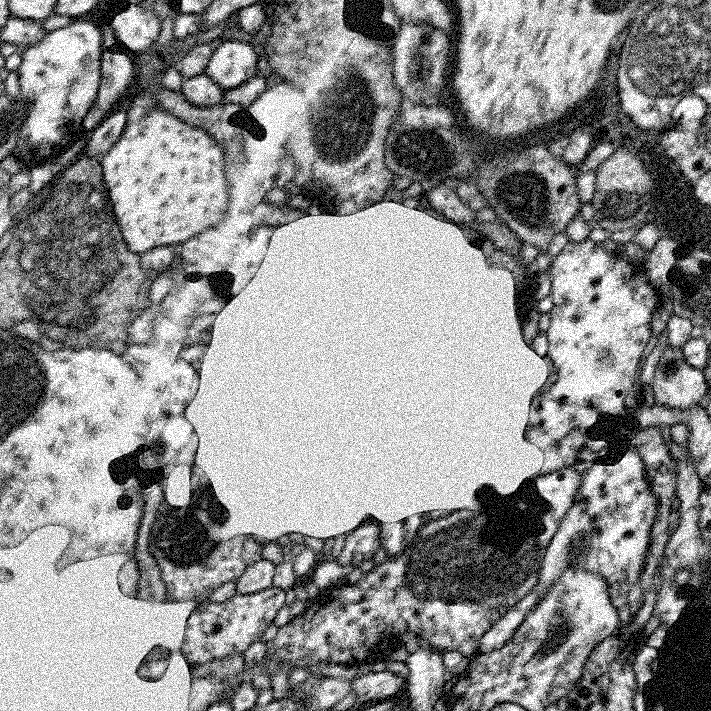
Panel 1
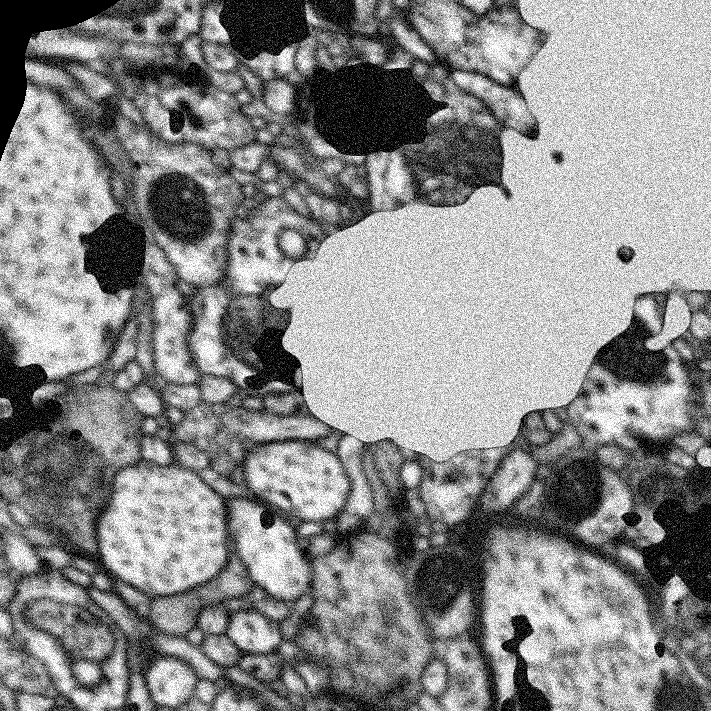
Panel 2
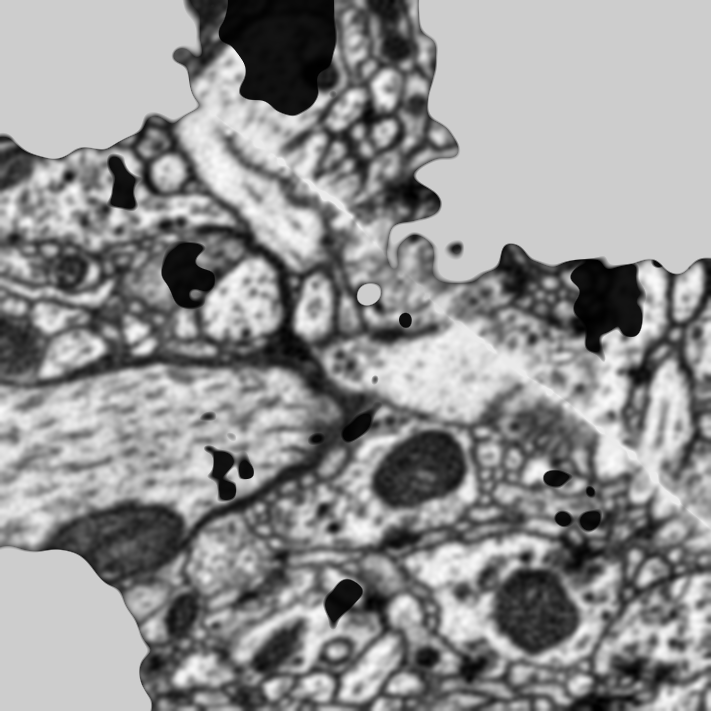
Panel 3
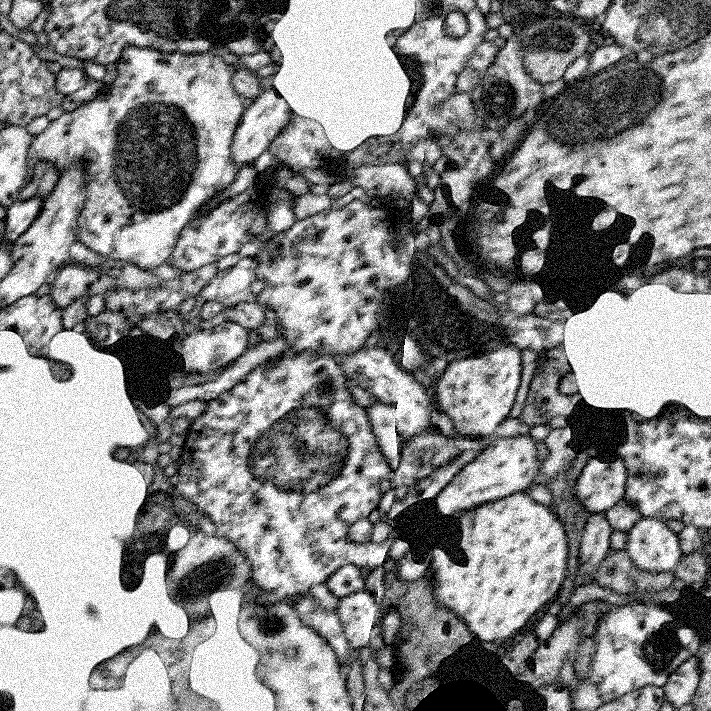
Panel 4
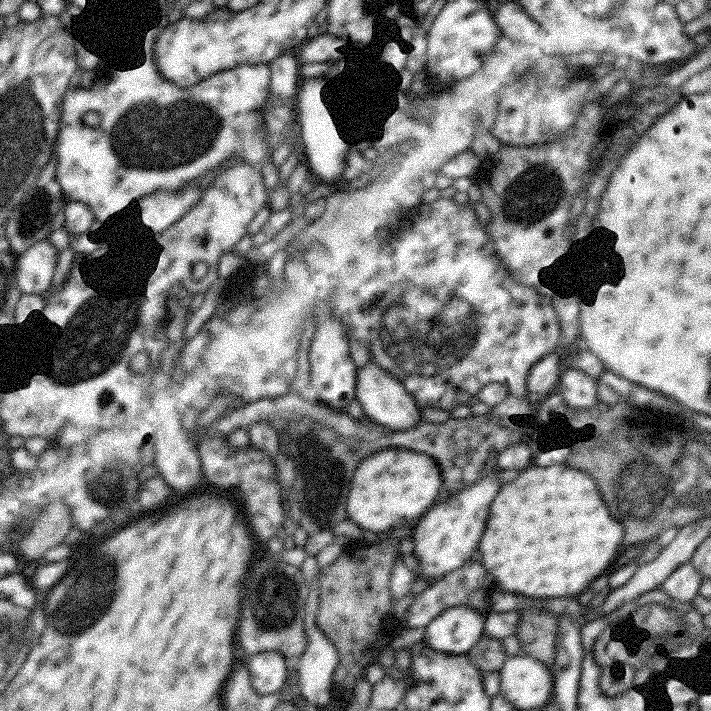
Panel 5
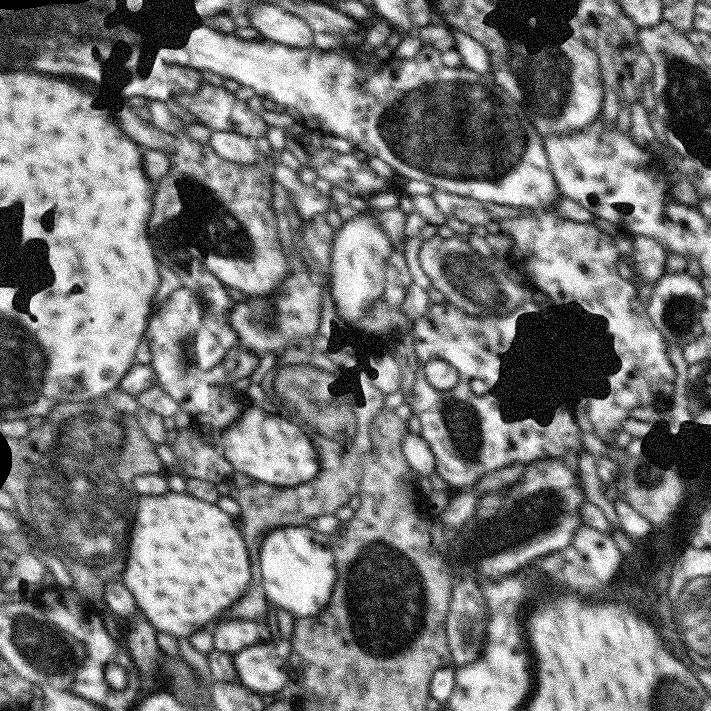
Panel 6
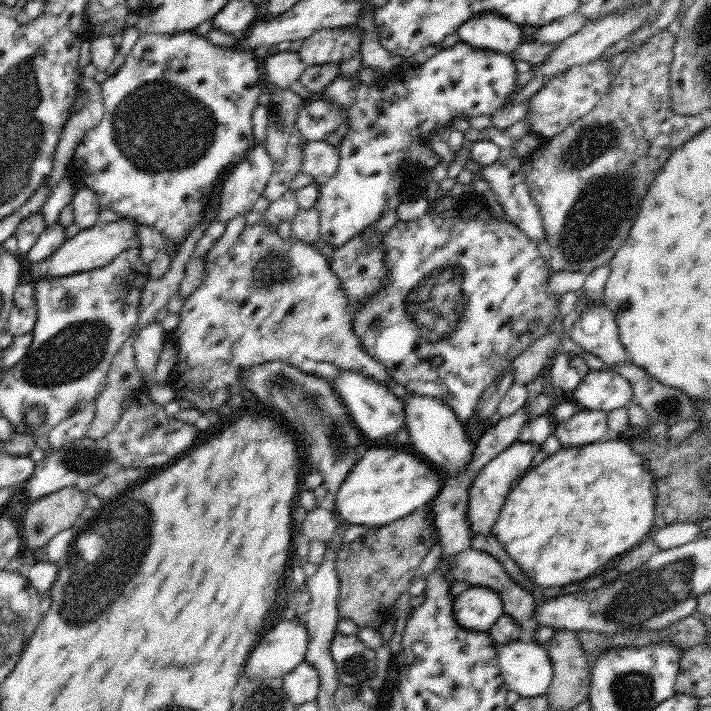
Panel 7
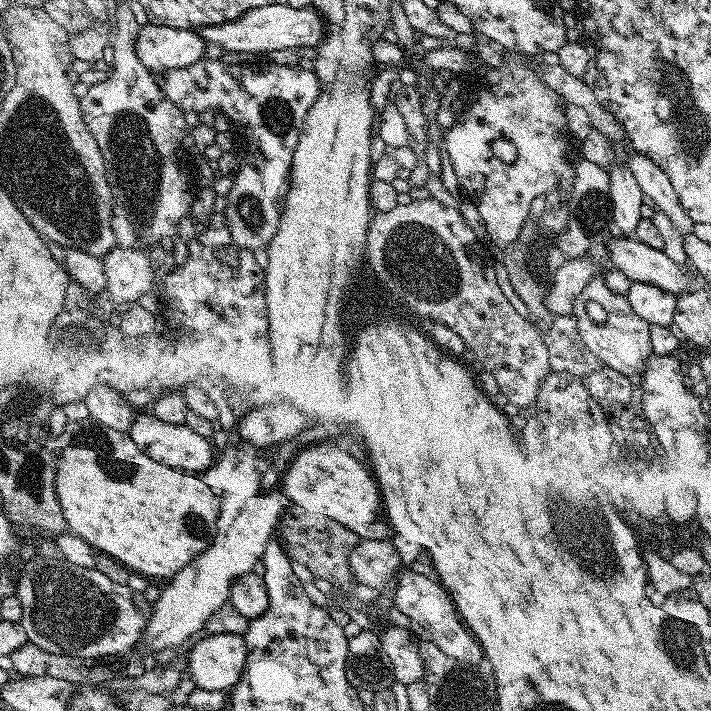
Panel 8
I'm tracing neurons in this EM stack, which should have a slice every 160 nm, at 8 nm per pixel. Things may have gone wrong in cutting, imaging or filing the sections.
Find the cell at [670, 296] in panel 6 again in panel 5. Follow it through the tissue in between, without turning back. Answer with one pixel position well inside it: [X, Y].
[34, 268]

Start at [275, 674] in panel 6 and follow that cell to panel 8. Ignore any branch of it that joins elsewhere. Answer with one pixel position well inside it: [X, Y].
[251, 597]

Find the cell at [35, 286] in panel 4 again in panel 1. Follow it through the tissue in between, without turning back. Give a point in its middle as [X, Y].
[542, 663]

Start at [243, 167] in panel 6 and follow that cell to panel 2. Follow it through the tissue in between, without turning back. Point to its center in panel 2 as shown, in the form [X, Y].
[189, 202]

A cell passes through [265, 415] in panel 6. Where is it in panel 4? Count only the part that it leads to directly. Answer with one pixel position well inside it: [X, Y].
[478, 392]

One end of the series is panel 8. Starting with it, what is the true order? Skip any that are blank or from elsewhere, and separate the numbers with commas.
8, 3, 7, 4, 5, 2, 1, 6

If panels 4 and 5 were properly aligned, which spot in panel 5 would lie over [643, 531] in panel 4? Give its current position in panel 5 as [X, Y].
[507, 668]

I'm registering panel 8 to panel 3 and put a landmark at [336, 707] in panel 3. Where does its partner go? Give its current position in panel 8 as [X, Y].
[671, 280]

